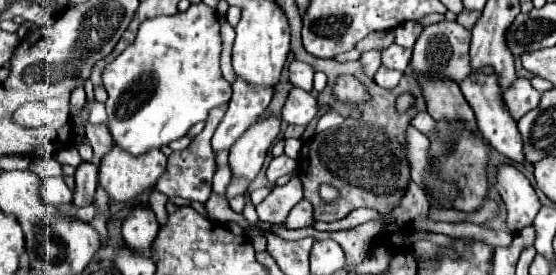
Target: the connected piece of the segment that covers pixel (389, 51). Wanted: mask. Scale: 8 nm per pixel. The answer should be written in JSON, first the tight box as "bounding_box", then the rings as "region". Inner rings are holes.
{"bounding_box":[381,44,411,72],"region":[[[391,44],[389,48],[385,48],[381,52],[381,64],[385,68],[391,68],[391,70],[403,72],[409,66],[409,60],[411,60],[411,50],[401,48],[397,44]]]}

